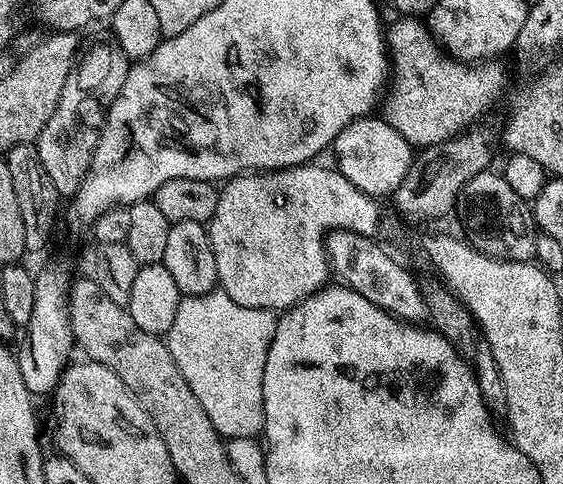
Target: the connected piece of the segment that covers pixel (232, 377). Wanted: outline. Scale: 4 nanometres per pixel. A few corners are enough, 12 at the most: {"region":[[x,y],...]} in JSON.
{"region":[[183,297],[168,349],[214,430],[263,433],[278,316]]}

